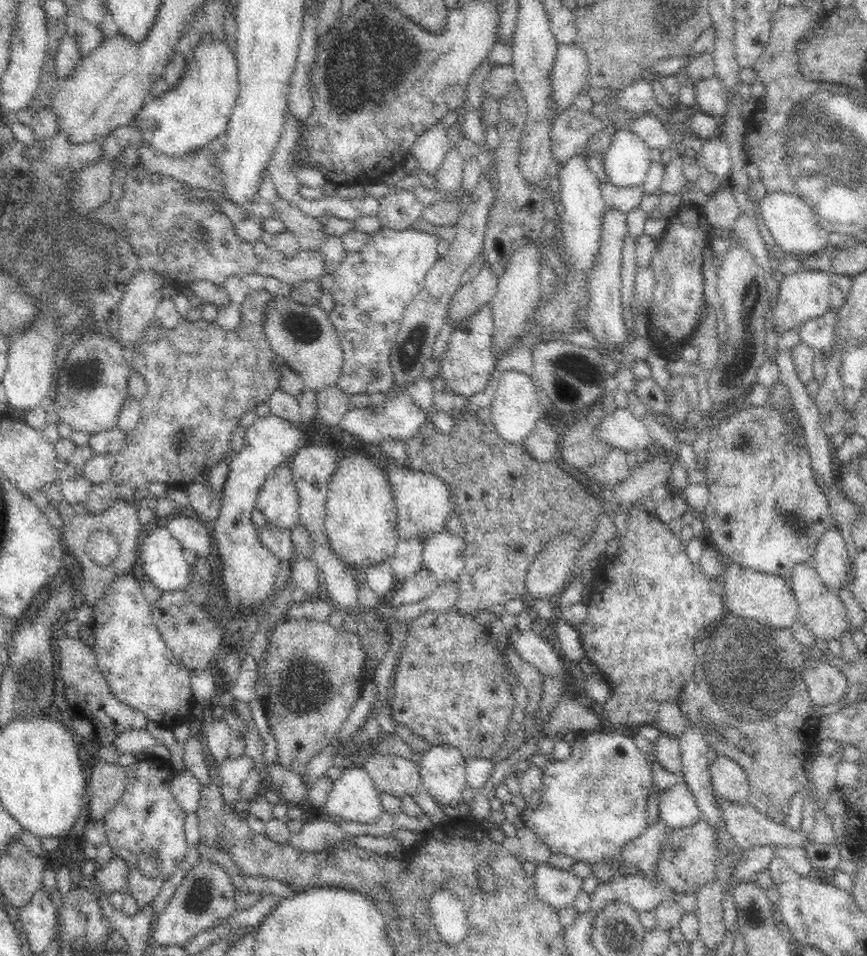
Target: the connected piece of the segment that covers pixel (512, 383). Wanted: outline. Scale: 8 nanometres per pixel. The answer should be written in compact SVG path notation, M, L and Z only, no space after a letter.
M508 370L502 372L498 380L495 398L491 405L491 422L502 439L510 444L524 442L538 421L543 419L543 410L539 404L538 392L533 378L522 372Z

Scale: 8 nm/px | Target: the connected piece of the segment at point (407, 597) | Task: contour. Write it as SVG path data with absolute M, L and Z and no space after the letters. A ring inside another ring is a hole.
M421 568L412 578L394 589L391 606L400 609L408 604L420 604L436 592L439 582L426 569Z

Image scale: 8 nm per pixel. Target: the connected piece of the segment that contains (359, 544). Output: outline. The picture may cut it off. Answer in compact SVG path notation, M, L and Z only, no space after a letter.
M360 454L344 456L340 460L327 492L324 524L330 548L348 566L355 566L362 571L369 565L388 561L394 556L401 536L400 531L398 531L398 509L392 490L387 470L384 470L380 464L376 464L374 460L364 458Z

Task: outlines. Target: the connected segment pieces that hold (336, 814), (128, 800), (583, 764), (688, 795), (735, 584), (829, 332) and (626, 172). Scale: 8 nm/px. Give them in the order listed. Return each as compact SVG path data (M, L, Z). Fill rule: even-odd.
M360 766L344 768L335 774L331 793L322 807L325 814L335 822L354 822L362 824L376 824L385 814L381 790L376 788L372 777Z
M148 756L143 761L137 761L127 768L128 778L122 799L112 810L102 816L106 826L108 845L114 849L114 856L128 862L131 878L126 893L135 897L138 906L154 903L160 894L164 882L174 876L180 867L189 845L185 834L187 813L172 793L172 780L176 771L170 759L159 760ZM146 852L154 852L160 858L158 872L154 876L142 872L138 860Z
M596 733L593 735L586 735L582 738L578 738L571 743L572 756L568 760L560 761L556 760L553 765L548 765L544 771L542 771L542 786L538 788L530 798L527 799L527 809L523 813L524 827L541 843L544 844L552 853L556 855L566 855L571 858L576 858L580 862L592 863L595 867L594 877L600 879L600 883L610 883L616 877L620 877L618 872L618 866L624 865L618 863L618 856L622 852L624 846L632 842L632 840L638 838L640 834L646 829L646 812L648 806L648 800L650 794L652 794L653 778L650 765L647 761L648 753L644 754L634 744L633 736L614 736L605 735L602 733Z
M679 782L674 788L662 789L656 794L659 818L668 829L682 829L700 820L701 815L692 791L686 783Z
M733 564L723 570L719 579L723 586L724 604L727 612L742 619L751 619L777 629L792 629L799 620L799 606L791 583L787 579L762 574Z
M829 309L820 318L806 322L800 328L802 343L815 351L824 352L829 357L832 346L836 343L836 315L836 312Z
M634 131L615 132L601 156L609 182L618 188L642 186L653 162L651 154L651 149Z

